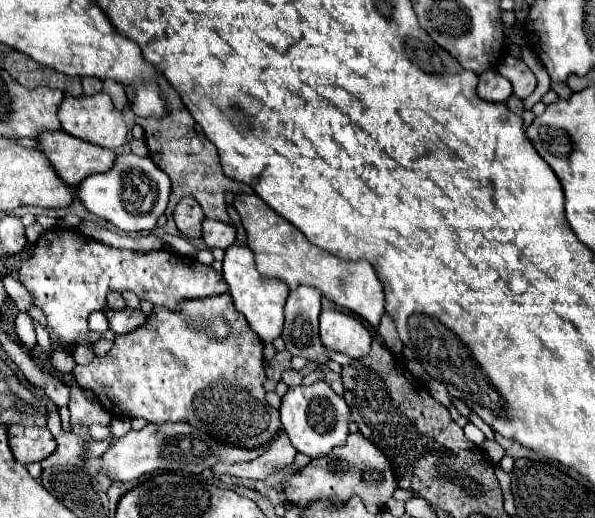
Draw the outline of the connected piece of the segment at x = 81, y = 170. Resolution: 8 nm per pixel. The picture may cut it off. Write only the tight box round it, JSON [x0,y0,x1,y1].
[37,130,117,188]

